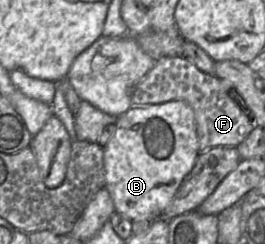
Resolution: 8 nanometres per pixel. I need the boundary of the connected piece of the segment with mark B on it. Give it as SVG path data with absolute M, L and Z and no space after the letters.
M185 101L133 105L118 117L115 132L103 149L105 188L113 200L115 211L131 221L160 218L200 154L194 111Z

